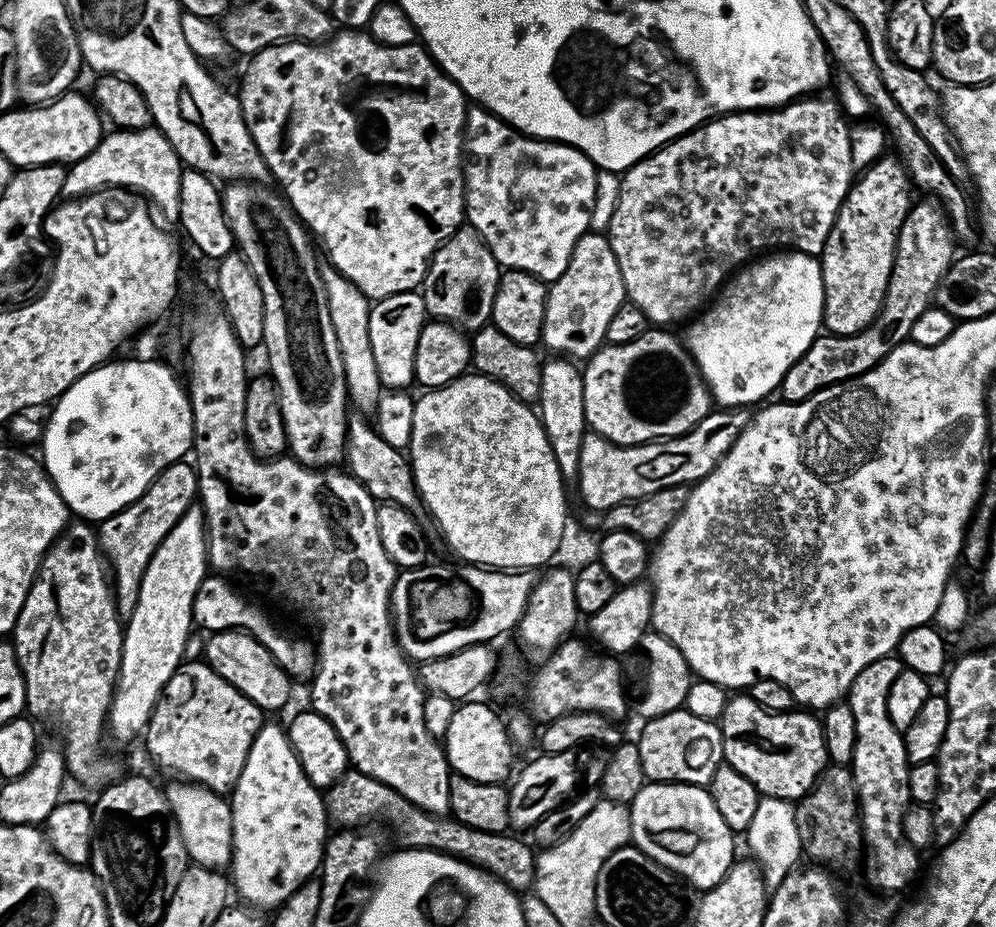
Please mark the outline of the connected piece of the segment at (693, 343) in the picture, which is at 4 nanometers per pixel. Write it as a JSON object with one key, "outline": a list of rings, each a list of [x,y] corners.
{"outline":[[[780,250],[775,254],[765,256],[768,256],[765,260],[758,261],[759,259],[757,259],[747,266],[741,267],[721,287],[715,299],[687,325],[687,327],[689,326],[688,333],[682,336],[683,343],[686,345],[689,354],[691,354],[693,362],[696,363],[696,368],[700,372],[701,378],[708,385],[708,391],[712,393],[713,401],[724,410],[740,410],[748,406],[744,404],[756,404],[759,400],[766,399],[771,392],[775,393],[784,380],[785,374],[790,370],[790,366],[794,366],[804,357],[808,347],[815,342],[816,337],[821,335],[822,332],[824,322],[824,283],[820,273],[819,259],[814,256],[807,256],[805,252],[797,252],[795,250]]]}

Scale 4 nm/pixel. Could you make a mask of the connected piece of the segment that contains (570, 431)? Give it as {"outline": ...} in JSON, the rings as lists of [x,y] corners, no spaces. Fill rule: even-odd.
{"outline":[[[564,360],[543,365],[540,373],[540,395],[538,415],[542,431],[560,467],[560,475],[575,477],[580,470],[580,447],[586,435],[584,423],[584,378],[575,363]]]}

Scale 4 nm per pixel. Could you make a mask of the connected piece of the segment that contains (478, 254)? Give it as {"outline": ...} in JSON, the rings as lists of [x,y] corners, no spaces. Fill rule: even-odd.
{"outline":[[[464,231],[441,244],[433,254],[428,271],[424,273],[422,295],[424,297],[424,311],[433,321],[455,326],[468,334],[475,334],[489,323],[492,314],[492,299],[497,286],[500,285],[502,269],[496,263],[492,251],[484,245],[484,241],[475,232]]]}

